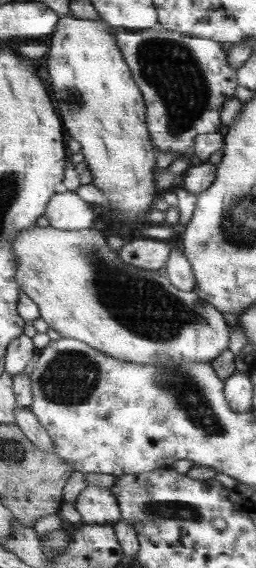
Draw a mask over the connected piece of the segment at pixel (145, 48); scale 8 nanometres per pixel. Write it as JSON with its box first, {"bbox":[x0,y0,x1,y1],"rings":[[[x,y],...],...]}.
{"bbox":[111,27,239,160],"rings":[[[164,27],[136,32],[111,28],[145,96],[148,128],[154,146],[160,152],[173,154],[172,160],[180,154],[190,156],[199,134],[218,132],[223,124],[224,105],[236,97],[239,88],[238,69],[232,68],[226,60],[223,42],[188,36]]]}

